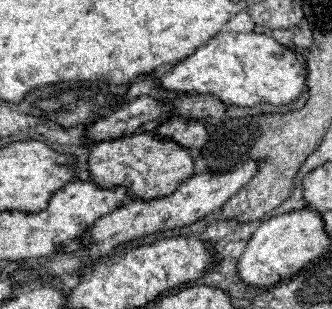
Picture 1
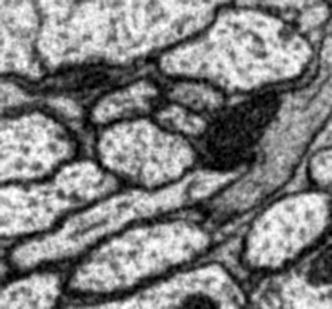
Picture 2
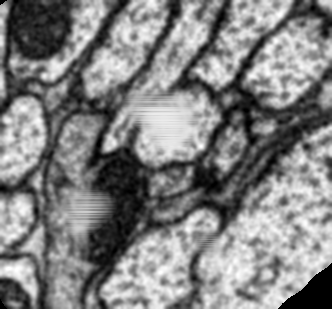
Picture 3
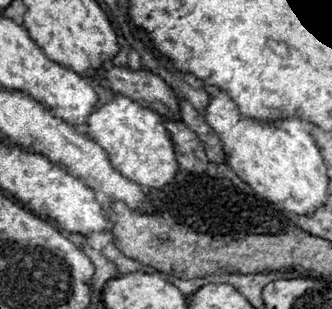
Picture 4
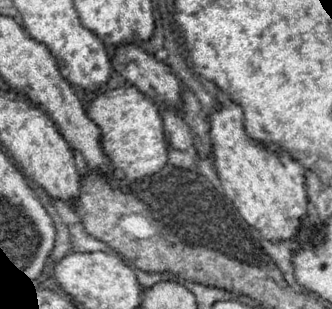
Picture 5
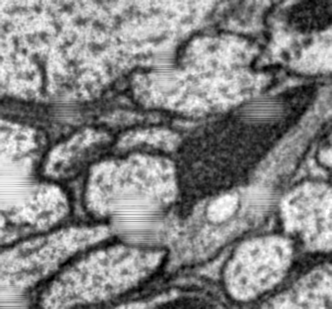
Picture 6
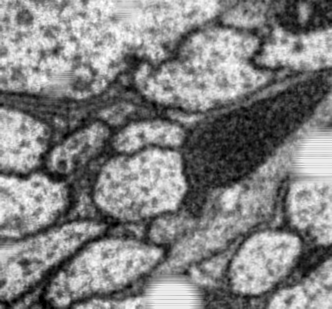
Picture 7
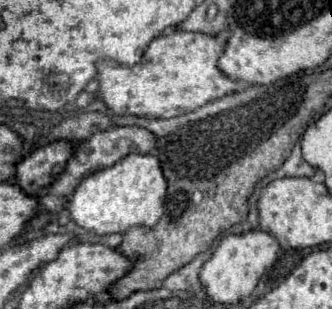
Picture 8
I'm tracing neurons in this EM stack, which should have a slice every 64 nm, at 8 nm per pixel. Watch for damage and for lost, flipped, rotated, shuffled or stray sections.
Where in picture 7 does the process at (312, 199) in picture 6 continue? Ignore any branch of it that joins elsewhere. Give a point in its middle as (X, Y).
(326, 212)

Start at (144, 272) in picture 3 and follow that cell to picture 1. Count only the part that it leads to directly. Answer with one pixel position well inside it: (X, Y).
(240, 69)

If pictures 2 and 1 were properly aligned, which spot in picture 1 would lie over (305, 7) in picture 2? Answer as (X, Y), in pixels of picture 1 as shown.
(291, 29)

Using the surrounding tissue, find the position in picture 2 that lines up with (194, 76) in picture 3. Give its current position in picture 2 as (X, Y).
(99, 189)

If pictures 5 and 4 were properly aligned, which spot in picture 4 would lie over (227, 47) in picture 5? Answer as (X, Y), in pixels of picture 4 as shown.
(190, 36)

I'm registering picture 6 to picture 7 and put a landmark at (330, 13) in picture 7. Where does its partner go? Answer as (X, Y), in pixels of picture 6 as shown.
(318, 22)

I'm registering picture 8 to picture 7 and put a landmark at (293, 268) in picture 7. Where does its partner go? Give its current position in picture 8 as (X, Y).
(273, 266)

